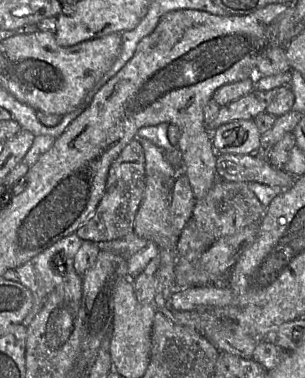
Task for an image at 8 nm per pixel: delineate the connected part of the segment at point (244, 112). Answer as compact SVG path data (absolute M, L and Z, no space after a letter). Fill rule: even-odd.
M286 86L269 91L254 89L246 96L221 107L215 120L207 126L208 131L212 133L217 127L238 120L254 120L256 116L266 112L272 100L285 90Z

